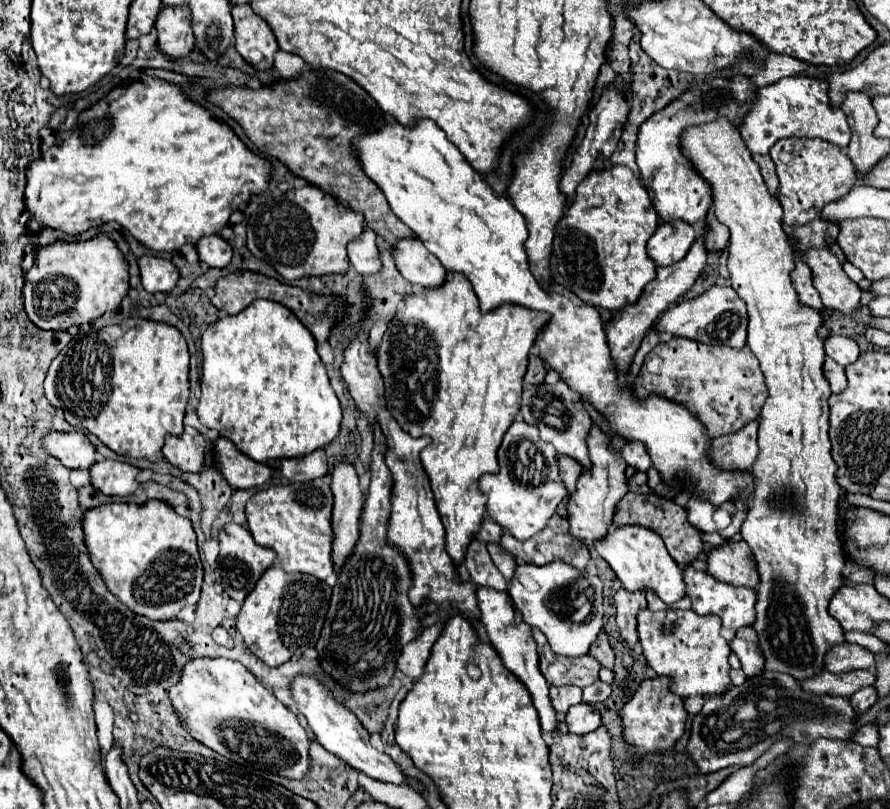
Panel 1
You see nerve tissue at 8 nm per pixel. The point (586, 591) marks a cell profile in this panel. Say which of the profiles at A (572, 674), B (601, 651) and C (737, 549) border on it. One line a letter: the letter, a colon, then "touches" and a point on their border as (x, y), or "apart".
A: touches (552, 649)
B: touches (594, 640)
C: apart

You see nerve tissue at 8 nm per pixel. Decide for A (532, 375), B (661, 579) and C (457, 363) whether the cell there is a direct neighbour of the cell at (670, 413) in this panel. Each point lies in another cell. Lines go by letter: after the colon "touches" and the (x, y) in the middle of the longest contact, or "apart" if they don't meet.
A: touches (543, 362)
B: apart
C: touches (498, 305)

